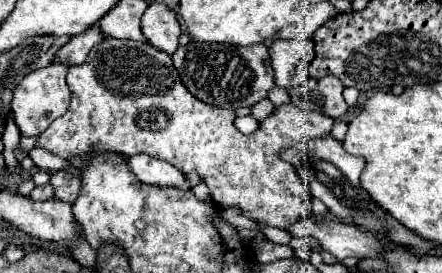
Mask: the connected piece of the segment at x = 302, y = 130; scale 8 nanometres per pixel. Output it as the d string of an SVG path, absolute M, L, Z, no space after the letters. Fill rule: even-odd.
M104 38L98 46L94 46L84 64L70 66L68 70L68 86L72 90L70 108L64 116L56 118L38 140L38 146L66 158L68 154L84 154L92 150L114 150L122 154L136 154L144 152L152 158L160 158L176 166L180 172L190 174L196 172L204 178L210 198L220 208L238 208L242 216L264 222L274 228L286 230L292 222L298 222L302 216L308 216L310 208L310 194L306 182L296 174L296 166L280 158L286 148L298 146L310 138L324 138L330 134L334 120L326 114L306 112L292 104L280 106L268 116L260 128L248 136L240 134L234 126L234 112L222 110L216 106L208 106L194 98L186 86L182 84L172 58L152 48L148 42L134 42L134 40L118 40L118 38Z

